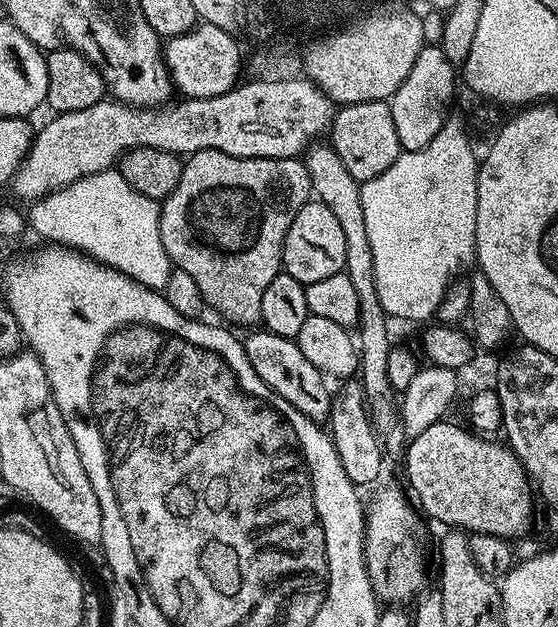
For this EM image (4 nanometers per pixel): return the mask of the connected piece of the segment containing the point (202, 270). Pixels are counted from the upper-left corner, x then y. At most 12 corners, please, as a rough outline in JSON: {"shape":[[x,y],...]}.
{"shape":[[195,152],[160,242],[254,326],[311,196],[301,159]]}

